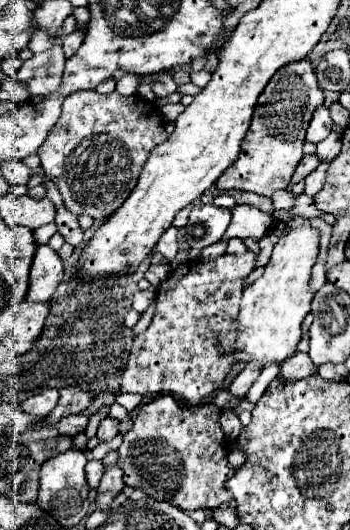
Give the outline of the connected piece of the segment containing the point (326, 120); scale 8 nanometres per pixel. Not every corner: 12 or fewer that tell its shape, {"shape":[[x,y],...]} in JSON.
{"shape":[[319,107],[311,119],[307,141],[321,143],[331,133],[327,107]]}

